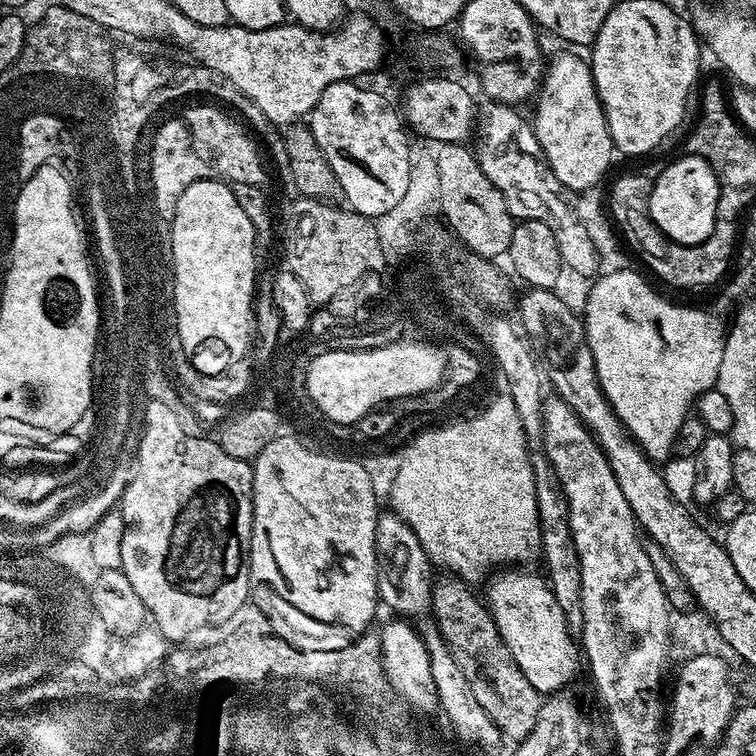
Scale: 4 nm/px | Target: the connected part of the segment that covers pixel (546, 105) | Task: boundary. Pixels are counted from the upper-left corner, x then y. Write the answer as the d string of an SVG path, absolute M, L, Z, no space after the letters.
M564 50L561 56L547 61L543 79L534 96L536 120L534 129L537 141L548 160L558 182L569 191L579 194L588 187L601 183L612 164L614 149L604 117L604 107L594 86L592 65L587 59L575 56L575 51Z

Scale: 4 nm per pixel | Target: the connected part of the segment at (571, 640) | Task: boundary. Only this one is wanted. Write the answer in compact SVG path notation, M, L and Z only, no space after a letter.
M520 566L497 571L487 581L486 605L515 662L535 690L541 694L563 693L579 674L580 664L582 668L582 648L568 629L566 614L558 606L549 581L543 575L528 571L532 570Z

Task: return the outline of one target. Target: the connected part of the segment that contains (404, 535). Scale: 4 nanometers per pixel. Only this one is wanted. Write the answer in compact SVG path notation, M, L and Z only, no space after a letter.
M386 510L377 515L375 526L375 550L376 550L376 590L378 600L381 605L393 608L395 615L400 618L411 618L415 621L414 627L419 632L424 644L428 647L430 670L433 672L434 686L436 687L435 699L438 704L444 707L444 712L448 715L448 720L452 723L455 739L463 742L465 745L473 744L476 748L485 748L486 751L492 752L499 746L502 741L498 725L491 720L486 710L478 704L478 700L471 693L470 683L462 674L461 667L451 657L450 650L439 632L439 626L436 621L429 618L432 611L432 588L434 581L434 565L428 559L428 555L418 542L417 535L398 516L396 513Z

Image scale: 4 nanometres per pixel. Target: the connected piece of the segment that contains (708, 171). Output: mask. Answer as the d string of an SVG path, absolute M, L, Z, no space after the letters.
M685 154L668 164L660 177L652 180L650 194L650 219L670 237L675 244L700 244L714 230L716 207L720 197L720 184L711 164L700 156Z

